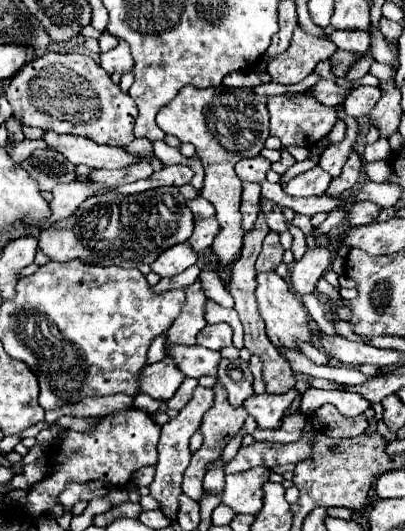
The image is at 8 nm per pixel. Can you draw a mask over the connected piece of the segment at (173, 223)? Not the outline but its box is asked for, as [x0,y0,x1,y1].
[38,187,194,267]

